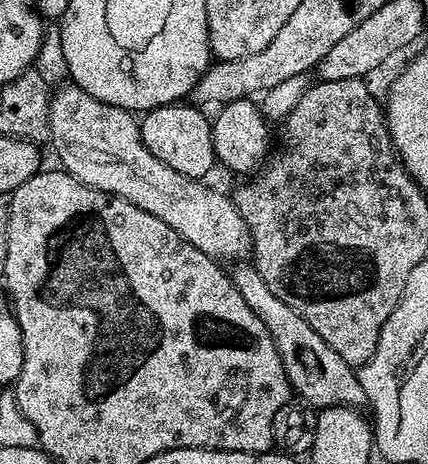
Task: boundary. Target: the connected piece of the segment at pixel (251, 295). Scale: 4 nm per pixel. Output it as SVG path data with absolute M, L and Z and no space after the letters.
M240 262L233 268L236 269L231 269L230 275L234 286L242 294L242 298L246 298L250 310L254 310L258 318L262 318L262 326L270 330L270 338L274 338L274 346L278 346L278 354L282 358L282 366L293 393L297 397L300 395L299 399L305 405L316 410L338 407L363 409L368 404L368 399L366 390L362 390L357 369L339 354L334 354L334 350L330 350L330 346L326 346L326 342L322 342L322 338L314 334L310 322L306 322L306 318L302 318L298 310L290 310L290 306L286 306L286 302L282 302L282 298L278 298L278 294L274 294L270 286L266 286L255 263Z

